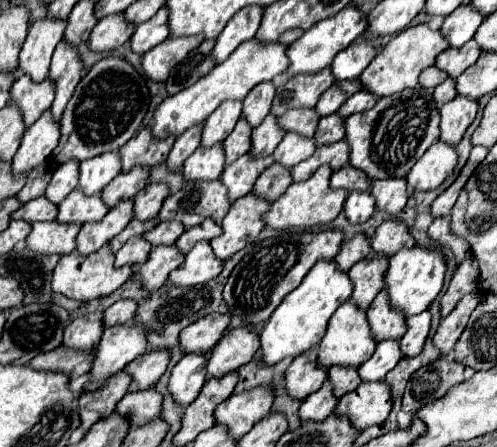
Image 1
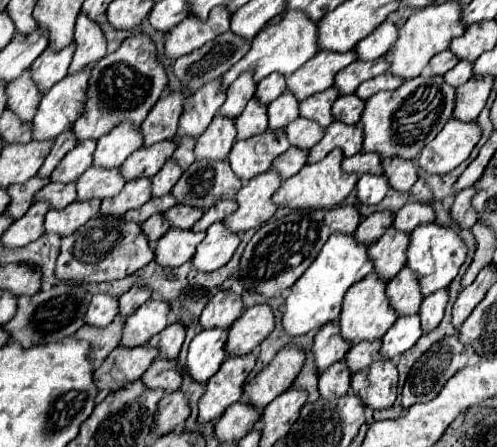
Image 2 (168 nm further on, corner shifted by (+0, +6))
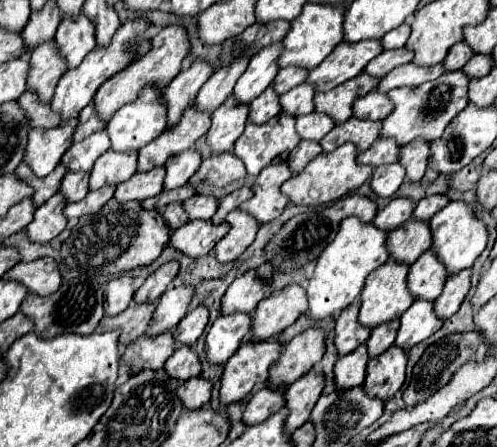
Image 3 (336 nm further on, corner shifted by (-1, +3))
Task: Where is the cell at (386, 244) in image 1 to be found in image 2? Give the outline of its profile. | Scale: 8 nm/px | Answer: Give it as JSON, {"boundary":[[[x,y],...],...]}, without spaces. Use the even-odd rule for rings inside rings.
{"boundary":[[[406,204],[394,214],[392,228],[404,234],[412,234],[416,226],[428,224],[432,220],[434,220],[434,210],[430,208],[430,204]]]}

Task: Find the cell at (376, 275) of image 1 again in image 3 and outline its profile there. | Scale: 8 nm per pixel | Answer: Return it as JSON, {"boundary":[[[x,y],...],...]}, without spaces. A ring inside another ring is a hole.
{"boundary":[[[409,219],[401,223],[389,233],[387,247],[391,251],[391,259],[411,265],[429,249],[429,221]]]}

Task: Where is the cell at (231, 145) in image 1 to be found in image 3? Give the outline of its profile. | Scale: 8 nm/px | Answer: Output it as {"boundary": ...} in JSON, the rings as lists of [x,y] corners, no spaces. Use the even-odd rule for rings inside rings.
{"boundary":[[[269,85],[259,97],[255,97],[255,99],[251,101],[249,121],[253,121],[253,123],[267,123],[269,119],[277,117],[279,111],[281,111],[279,95],[275,93],[273,85]]]}

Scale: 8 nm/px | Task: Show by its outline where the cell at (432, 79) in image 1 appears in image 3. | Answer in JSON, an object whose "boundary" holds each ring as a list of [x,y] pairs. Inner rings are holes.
{"boundary":[[[465,41],[453,45],[449,49],[449,55],[445,57],[445,71],[459,71],[463,69],[463,65],[473,57],[473,49],[469,49],[469,45]]]}

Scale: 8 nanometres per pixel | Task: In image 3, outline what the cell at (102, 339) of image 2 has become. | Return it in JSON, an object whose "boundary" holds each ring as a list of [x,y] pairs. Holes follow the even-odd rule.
{"boundary":[[[131,303],[123,313],[119,313],[117,317],[109,317],[105,315],[99,323],[99,331],[111,331],[111,329],[121,329],[121,337],[119,343],[121,345],[129,345],[131,341],[135,341],[137,337],[141,337],[151,321],[153,309],[157,307],[157,303]]]}

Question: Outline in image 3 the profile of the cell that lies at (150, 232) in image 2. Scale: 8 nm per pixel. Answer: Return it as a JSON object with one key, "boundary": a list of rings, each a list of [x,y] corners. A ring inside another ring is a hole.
{"boundary":[[[177,201],[177,203],[173,203],[173,205],[167,205],[167,207],[163,209],[163,217],[167,219],[167,223],[169,223],[171,229],[179,229],[181,225],[185,225],[185,223],[189,221],[189,215],[185,213],[181,201]]]}

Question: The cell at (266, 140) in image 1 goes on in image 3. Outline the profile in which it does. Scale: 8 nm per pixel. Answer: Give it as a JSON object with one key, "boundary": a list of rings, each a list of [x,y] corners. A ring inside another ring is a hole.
{"boundary":[[[303,83],[303,85],[297,85],[293,87],[291,91],[287,91],[285,95],[281,95],[281,105],[283,105],[283,111],[299,117],[299,115],[307,115],[307,113],[313,113],[315,111],[315,105],[313,105],[313,95],[315,95],[315,85],[313,83]]]}

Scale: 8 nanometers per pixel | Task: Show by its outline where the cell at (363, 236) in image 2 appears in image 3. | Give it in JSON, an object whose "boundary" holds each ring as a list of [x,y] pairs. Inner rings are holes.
{"boundary":[[[395,197],[385,209],[381,209],[377,213],[373,223],[379,229],[393,231],[393,229],[397,229],[403,221],[407,221],[413,215],[413,209],[415,209],[415,201],[413,199],[409,199],[409,197]]]}

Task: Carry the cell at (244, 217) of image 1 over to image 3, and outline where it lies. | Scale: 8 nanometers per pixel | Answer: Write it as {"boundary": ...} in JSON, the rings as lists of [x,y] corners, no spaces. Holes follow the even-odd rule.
{"boundary":[[[277,163],[277,165],[265,167],[253,183],[253,191],[255,191],[253,197],[249,201],[245,201],[239,209],[253,215],[259,223],[269,223],[269,221],[277,219],[283,213],[285,205],[289,203],[289,199],[281,193],[281,185],[291,175],[293,173],[289,173],[287,163]]]}

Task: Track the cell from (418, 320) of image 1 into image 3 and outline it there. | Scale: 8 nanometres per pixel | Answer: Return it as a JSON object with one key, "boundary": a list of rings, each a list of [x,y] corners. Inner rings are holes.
{"boundary":[[[463,269],[455,275],[451,275],[447,279],[447,285],[441,293],[439,299],[435,299],[435,311],[441,319],[449,319],[451,315],[455,315],[465,299],[465,295],[469,293],[471,287],[471,269]]]}

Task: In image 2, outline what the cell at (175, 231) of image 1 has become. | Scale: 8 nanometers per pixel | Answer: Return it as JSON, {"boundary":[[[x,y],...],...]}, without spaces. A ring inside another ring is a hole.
{"boundary":[[[176,204],[176,206],[172,206],[170,210],[166,210],[162,216],[164,216],[164,220],[170,222],[172,228],[188,230],[188,228],[194,226],[194,222],[196,222],[202,214],[204,214],[202,210],[196,210],[196,208],[192,208],[192,206]]]}

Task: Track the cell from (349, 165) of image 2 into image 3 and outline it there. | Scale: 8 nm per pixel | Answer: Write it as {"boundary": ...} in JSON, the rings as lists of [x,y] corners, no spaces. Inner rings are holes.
{"boundary":[[[379,137],[367,151],[359,153],[357,161],[361,161],[363,165],[379,167],[387,163],[397,163],[399,153],[401,153],[401,147],[397,145],[397,141],[389,141],[389,137]]]}

